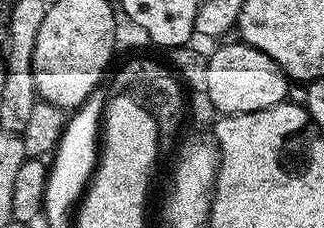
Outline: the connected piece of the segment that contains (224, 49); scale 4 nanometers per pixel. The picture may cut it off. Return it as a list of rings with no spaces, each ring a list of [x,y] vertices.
[[[245,43],[219,44],[218,50],[209,58],[207,95],[217,107],[219,114],[251,113],[264,111],[287,100],[288,78],[285,71],[264,51]]]

